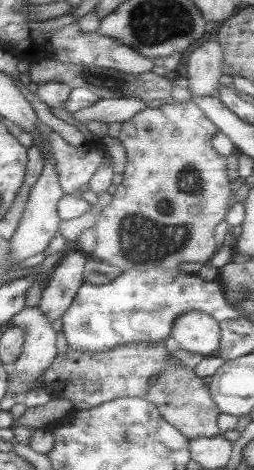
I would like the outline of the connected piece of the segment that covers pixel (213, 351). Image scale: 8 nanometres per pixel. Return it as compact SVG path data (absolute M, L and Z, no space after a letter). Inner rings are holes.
M200 311L182 313L175 321L170 333L174 347L215 356L220 349L220 325L210 315Z

